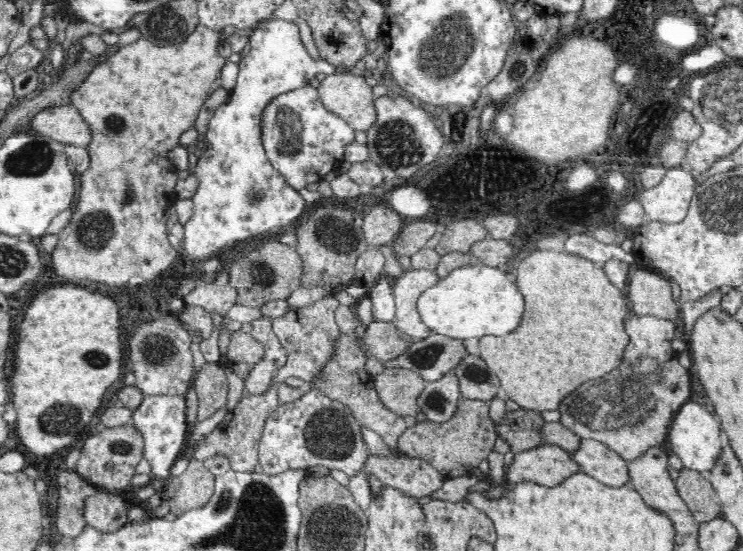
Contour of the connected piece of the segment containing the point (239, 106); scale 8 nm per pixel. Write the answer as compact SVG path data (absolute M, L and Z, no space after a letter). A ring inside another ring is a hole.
M276 18L276 20L266 22L264 26L259 27L258 30L254 30L254 32L250 33L249 35L250 50L248 50L248 54L246 54L246 57L241 58L237 63L237 66L240 66L240 72L236 72L237 81L232 92L230 92L231 100L230 102L220 105L210 119L207 126L206 134L204 134L204 138L206 138L206 142L208 142L208 145L201 148L201 155L199 156L195 165L194 173L196 177L198 177L198 188L196 188L196 194L194 194L191 199L191 201L193 202L194 212L192 212L191 218L183 224L183 247L185 249L183 258L185 262L187 262L188 266L192 266L194 262L204 260L204 258L214 258L214 256L216 256L216 254L220 254L220 252L229 252L229 250L234 250L233 246L245 245L246 242L253 241L254 238L277 237L289 225L294 223L298 224L300 220L302 220L302 216L304 216L306 212L310 210L310 208L307 206L307 203L302 199L302 196L300 196L299 192L297 192L296 189L287 185L282 176L280 176L280 174L276 172L275 168L272 168L270 161L267 160L265 150L263 149L262 141L260 140L261 129L259 128L259 115L263 113L262 106L270 102L272 96L282 94L283 92L289 92L293 88L302 87L303 84L309 85L308 82L310 82L310 78L316 78L316 76L318 76L318 73L324 73L326 75L329 75L330 73L336 73L340 71L340 69L336 65L330 64L322 58L318 60L312 59L310 55L308 55L306 47L304 47L304 44L302 43L300 37L301 33L298 29L298 26L294 22L290 22L290 20L286 20L286 18Z

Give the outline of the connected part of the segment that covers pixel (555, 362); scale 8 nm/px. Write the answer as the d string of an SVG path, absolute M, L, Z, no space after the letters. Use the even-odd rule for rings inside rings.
M544 250L544 252L540 252L540 256L538 256L538 252L524 256L524 260L516 262L514 266L516 266L516 286L518 286L520 294L524 296L522 318L519 320L515 330L511 331L510 334L487 335L484 338L480 338L478 344L480 356L486 361L488 370L491 370L498 377L504 392L508 394L511 400L519 404L520 407L538 412L557 410L558 402L571 390L577 389L578 383L598 378L601 374L606 374L606 371L614 367L615 363L618 363L619 359L622 358L622 351L626 349L628 344L624 321L628 314L632 314L630 306L628 305L628 300L622 295L622 291L608 278L603 268L590 260L586 260L583 256L570 256L570 254L564 254L564 252L548 250L548 258L546 258L546 250Z

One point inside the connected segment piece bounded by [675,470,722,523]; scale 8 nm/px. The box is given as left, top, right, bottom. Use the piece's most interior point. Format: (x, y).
(688, 486)

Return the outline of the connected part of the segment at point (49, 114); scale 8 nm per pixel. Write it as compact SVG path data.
M69 104L40 110L32 118L32 128L64 145L87 148L88 139L91 138L86 121L78 114L78 110Z

